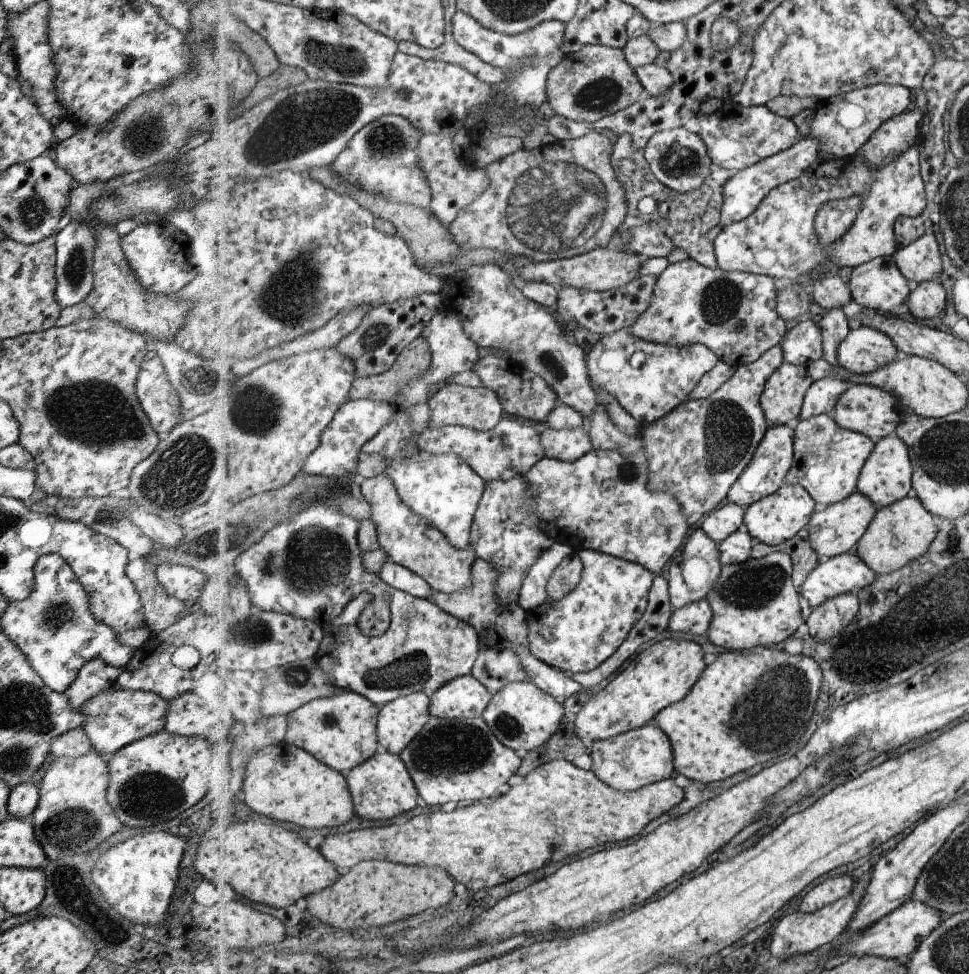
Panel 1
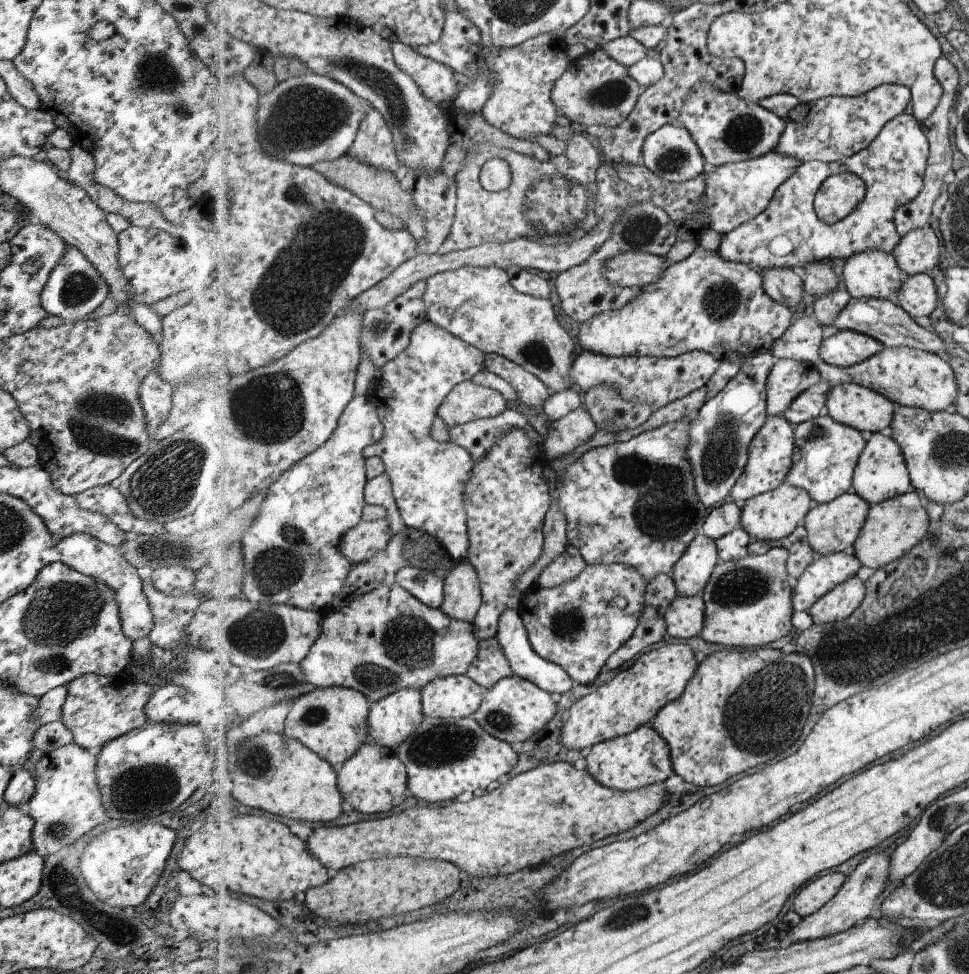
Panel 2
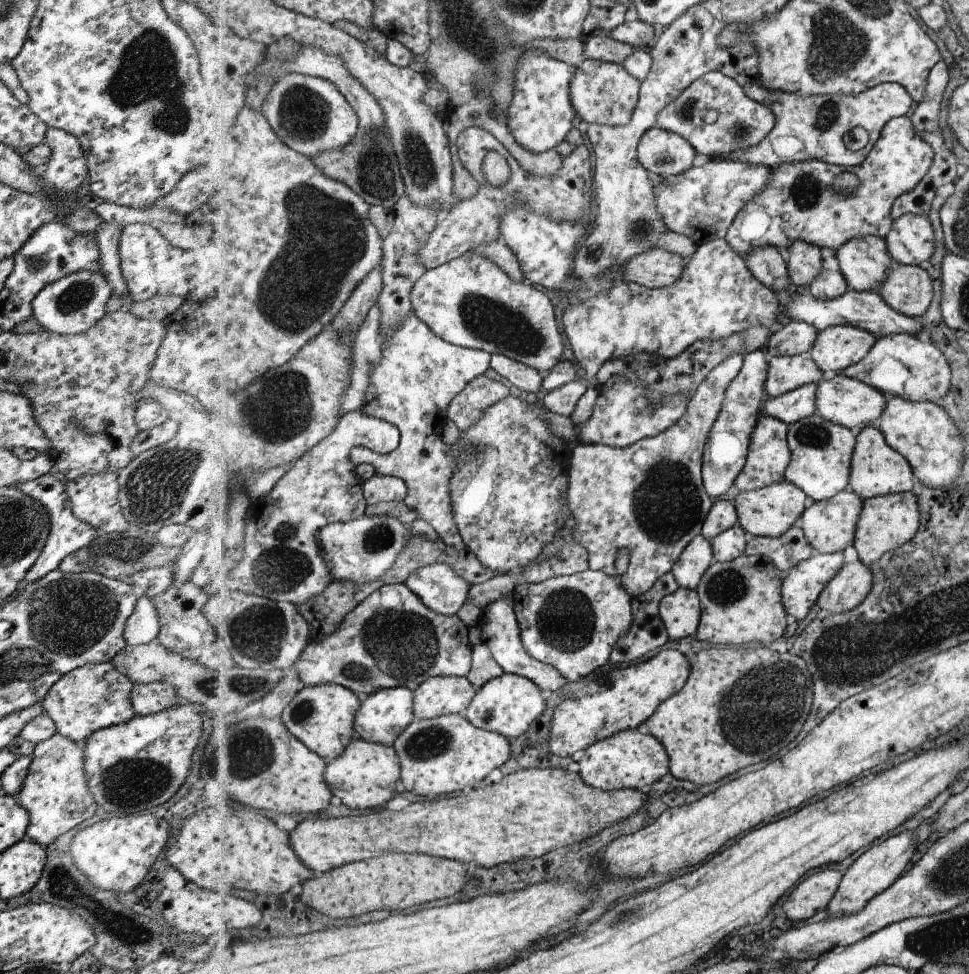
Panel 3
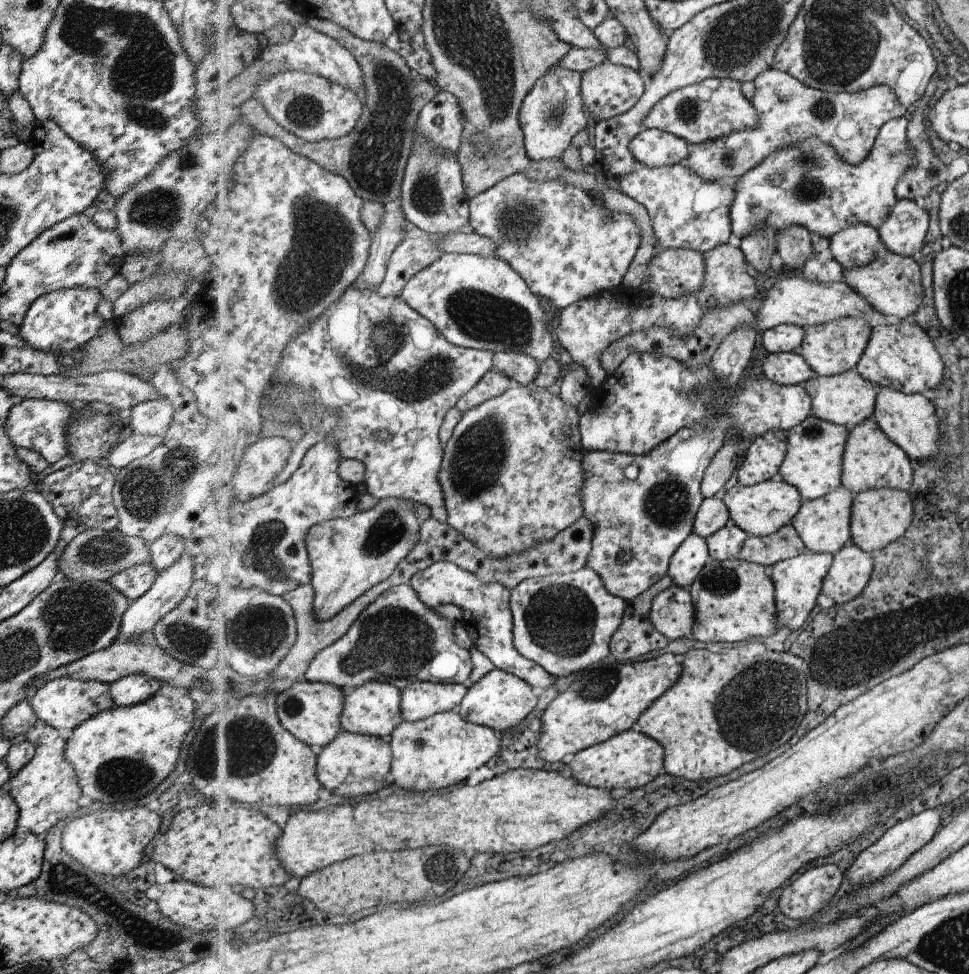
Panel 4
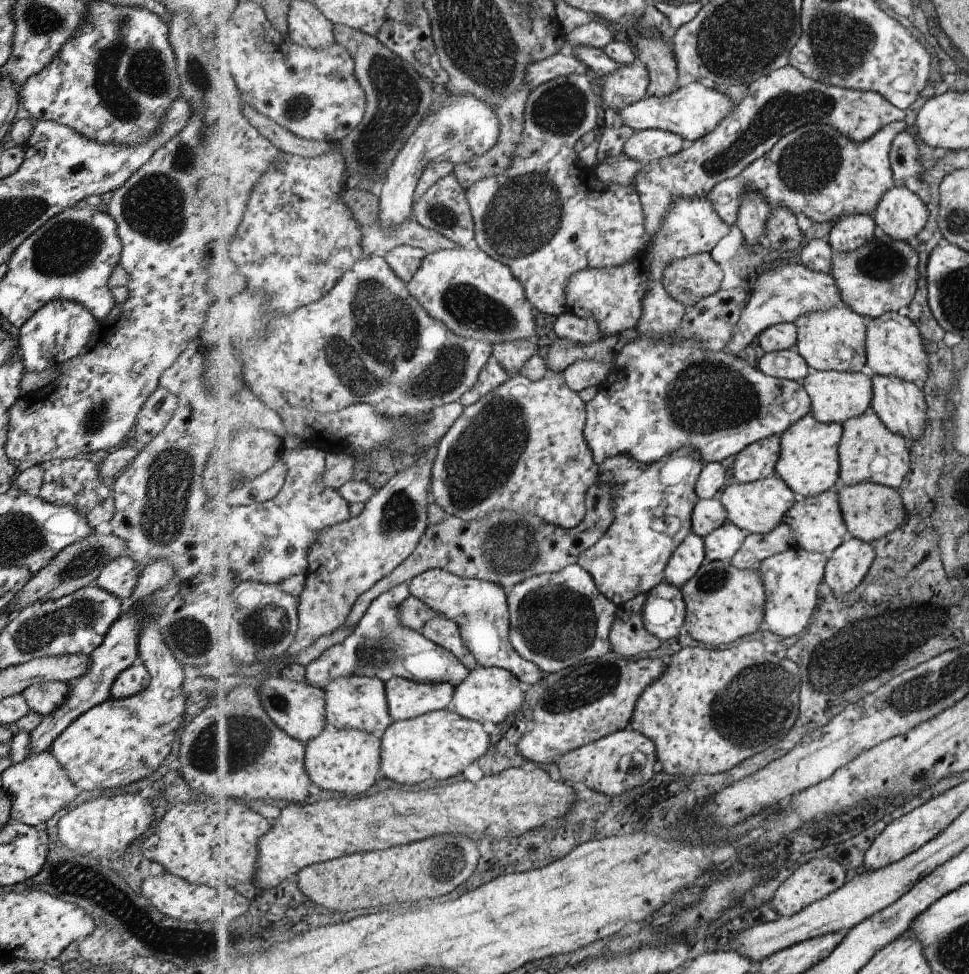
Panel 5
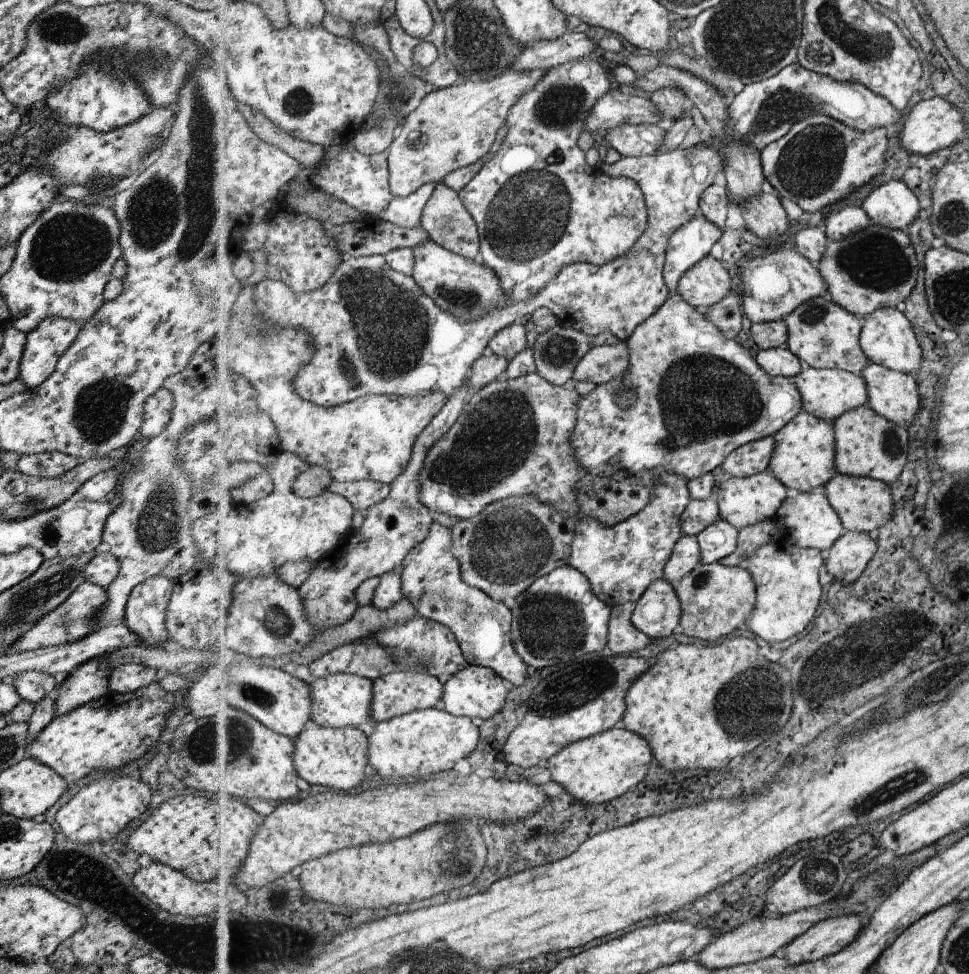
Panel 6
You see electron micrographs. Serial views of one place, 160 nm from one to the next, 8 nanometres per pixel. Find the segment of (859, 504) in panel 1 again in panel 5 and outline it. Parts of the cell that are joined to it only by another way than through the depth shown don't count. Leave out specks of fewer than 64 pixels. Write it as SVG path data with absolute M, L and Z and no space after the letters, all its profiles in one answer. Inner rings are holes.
M837 488L823 494L804 497L802 501L796 502L796 506L788 512L788 515L785 515L784 522L793 529L797 546L812 553L832 553L850 537L850 530L840 505L840 494Z

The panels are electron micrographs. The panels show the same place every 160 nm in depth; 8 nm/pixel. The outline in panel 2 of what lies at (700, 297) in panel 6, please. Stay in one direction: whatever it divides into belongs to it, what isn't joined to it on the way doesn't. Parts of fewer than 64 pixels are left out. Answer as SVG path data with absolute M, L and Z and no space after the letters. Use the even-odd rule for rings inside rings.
M629 251L614 256L606 262L604 277L611 284L620 287L644 288L651 283L657 282L663 271L667 258L641 251Z

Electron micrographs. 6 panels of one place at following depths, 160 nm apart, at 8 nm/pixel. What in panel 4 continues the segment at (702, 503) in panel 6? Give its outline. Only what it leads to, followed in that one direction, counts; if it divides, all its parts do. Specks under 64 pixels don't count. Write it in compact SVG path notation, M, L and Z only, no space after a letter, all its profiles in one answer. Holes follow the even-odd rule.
M707 497L696 516L695 532L708 539L732 521L731 512L723 499Z

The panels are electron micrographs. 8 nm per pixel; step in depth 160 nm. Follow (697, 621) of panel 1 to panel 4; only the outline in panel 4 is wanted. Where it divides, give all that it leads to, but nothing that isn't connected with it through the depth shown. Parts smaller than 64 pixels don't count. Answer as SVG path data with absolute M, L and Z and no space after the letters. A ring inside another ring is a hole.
M671 585L655 597L651 620L669 640L693 636L696 606L689 588Z

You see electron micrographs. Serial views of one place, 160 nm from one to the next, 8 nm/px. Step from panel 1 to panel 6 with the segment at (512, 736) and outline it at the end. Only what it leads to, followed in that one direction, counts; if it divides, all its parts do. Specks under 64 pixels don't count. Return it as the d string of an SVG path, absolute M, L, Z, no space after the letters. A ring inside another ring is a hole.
M469 665L456 675L444 680L441 706L454 715L469 718L492 719L508 702L512 685L491 667Z

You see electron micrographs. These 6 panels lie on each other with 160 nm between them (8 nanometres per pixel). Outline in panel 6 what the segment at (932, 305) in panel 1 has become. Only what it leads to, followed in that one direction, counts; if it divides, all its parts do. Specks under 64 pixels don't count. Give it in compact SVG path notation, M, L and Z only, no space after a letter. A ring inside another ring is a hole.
M875 224L843 240L829 241L824 259L817 265L825 280L828 280L829 297L861 319L872 315L876 310L895 308L899 302L905 302L912 295L919 276L919 259L909 232Z

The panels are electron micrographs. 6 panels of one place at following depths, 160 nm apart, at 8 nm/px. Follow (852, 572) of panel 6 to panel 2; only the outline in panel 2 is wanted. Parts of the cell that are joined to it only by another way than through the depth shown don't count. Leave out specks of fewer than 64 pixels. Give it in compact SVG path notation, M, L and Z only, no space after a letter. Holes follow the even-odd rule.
M855 576L828 592L808 611L811 613L815 625L845 620L863 604L866 596L866 583L861 582L861 578Z

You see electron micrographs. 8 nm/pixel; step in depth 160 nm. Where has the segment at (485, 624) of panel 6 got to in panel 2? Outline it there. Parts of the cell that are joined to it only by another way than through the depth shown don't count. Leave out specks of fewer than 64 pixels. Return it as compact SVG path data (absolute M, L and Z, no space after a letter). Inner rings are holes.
M409 565L397 571L395 580L399 586L413 593L429 606L439 608L443 604L445 582L434 572ZM513 609L512 611L504 612L496 637L503 647L504 655L511 663L515 675L533 681L539 688L550 692L556 698L564 695L576 686L577 682L573 680L573 677L561 665L545 660L544 657L537 654L537 651L530 643L528 629L524 620L517 610Z

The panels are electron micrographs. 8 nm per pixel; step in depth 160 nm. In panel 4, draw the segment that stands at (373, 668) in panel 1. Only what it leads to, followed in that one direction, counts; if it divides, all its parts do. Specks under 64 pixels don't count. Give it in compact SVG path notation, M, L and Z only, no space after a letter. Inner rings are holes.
M410 583L390 588L361 613L343 638L316 656L305 678L314 683L336 684L345 691L372 682L391 683L400 689L417 681L469 685L473 672L472 653L457 640L456 625L438 610L429 608Z

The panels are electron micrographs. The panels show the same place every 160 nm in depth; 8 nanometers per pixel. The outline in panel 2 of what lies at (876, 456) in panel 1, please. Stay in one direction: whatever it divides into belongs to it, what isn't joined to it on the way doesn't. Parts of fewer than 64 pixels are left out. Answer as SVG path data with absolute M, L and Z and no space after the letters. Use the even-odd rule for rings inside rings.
M889 432L868 435L867 441L868 446L865 447L864 454L860 456L854 472L853 492L868 500L871 506L911 492L914 484L901 445Z

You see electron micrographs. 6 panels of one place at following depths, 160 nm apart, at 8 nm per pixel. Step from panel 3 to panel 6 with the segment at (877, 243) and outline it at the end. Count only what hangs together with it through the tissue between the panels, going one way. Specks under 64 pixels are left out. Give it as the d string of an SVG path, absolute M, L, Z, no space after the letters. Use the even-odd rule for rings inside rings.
M861 206L845 207L831 213L824 222L829 241L840 241L858 232L864 231L873 224L868 212Z

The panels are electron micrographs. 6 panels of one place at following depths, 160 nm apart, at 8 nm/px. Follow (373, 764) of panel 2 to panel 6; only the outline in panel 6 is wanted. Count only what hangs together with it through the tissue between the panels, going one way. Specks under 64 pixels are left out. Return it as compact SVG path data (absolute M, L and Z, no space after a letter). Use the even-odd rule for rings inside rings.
M311 720L295 743L294 762L296 769L311 786L315 784L328 787L330 790L352 791L355 786L363 784L363 780L367 777L365 770L370 765L369 736L365 736L359 729L322 727Z

